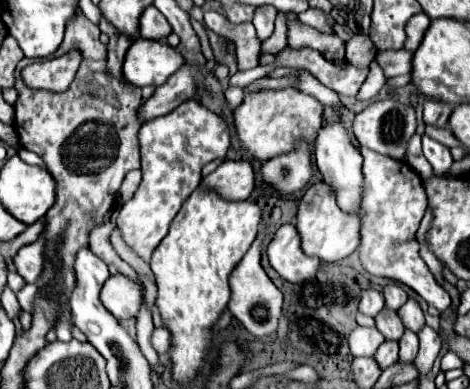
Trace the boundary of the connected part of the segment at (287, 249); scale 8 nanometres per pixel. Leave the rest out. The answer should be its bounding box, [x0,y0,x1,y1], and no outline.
[268,224,322,284]

